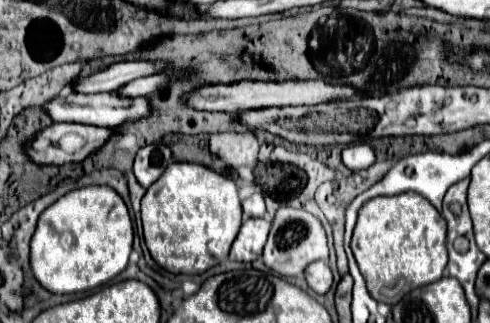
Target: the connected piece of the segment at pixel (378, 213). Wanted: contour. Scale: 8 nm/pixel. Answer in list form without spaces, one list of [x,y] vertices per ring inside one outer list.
[[[416,192],[372,198],[358,212],[350,248],[370,296],[376,302],[392,306],[410,290],[442,278],[442,270],[448,262],[446,220]]]

